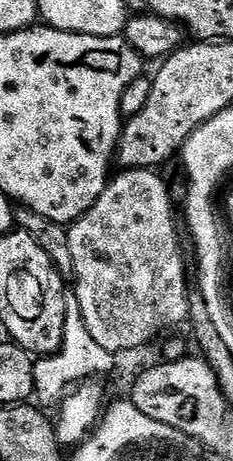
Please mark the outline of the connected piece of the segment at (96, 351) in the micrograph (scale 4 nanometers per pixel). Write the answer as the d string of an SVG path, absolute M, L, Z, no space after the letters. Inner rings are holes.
M68 290L65 294L65 319L64 335L58 353L38 358L34 362L33 374L35 375L34 394L36 400L42 405L56 406L68 392L68 389L84 380L92 380L103 377L109 372L117 361L116 356L100 346L86 328L86 320L83 319L82 307L76 290Z

